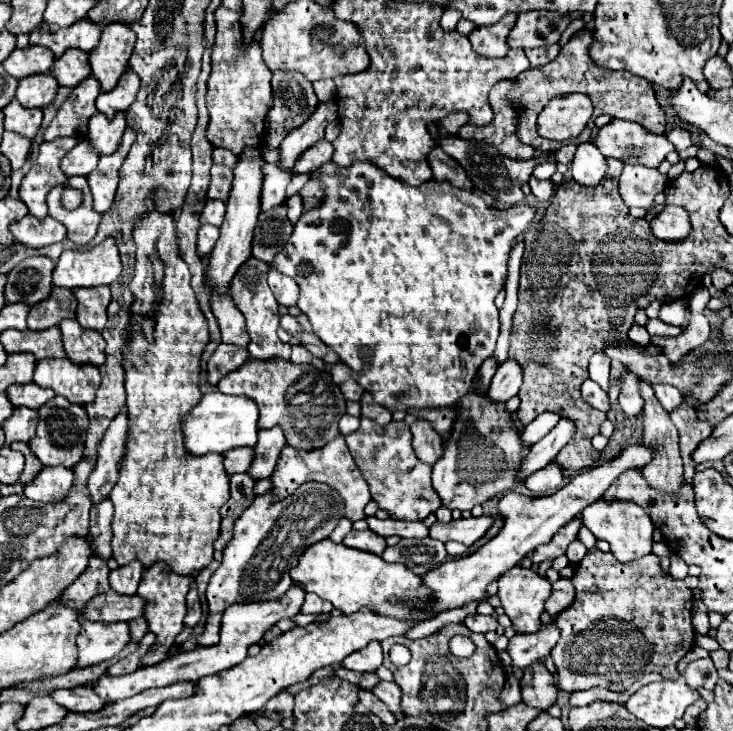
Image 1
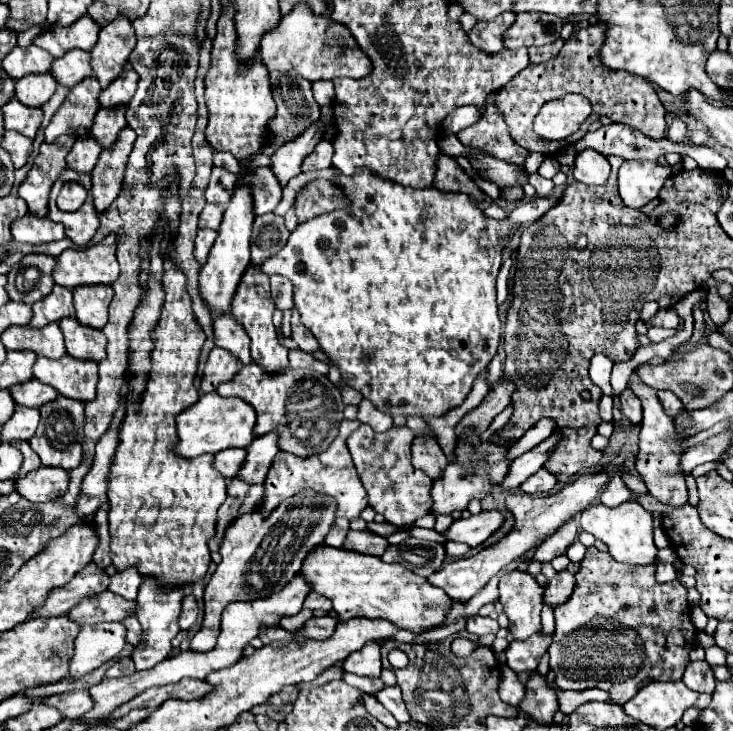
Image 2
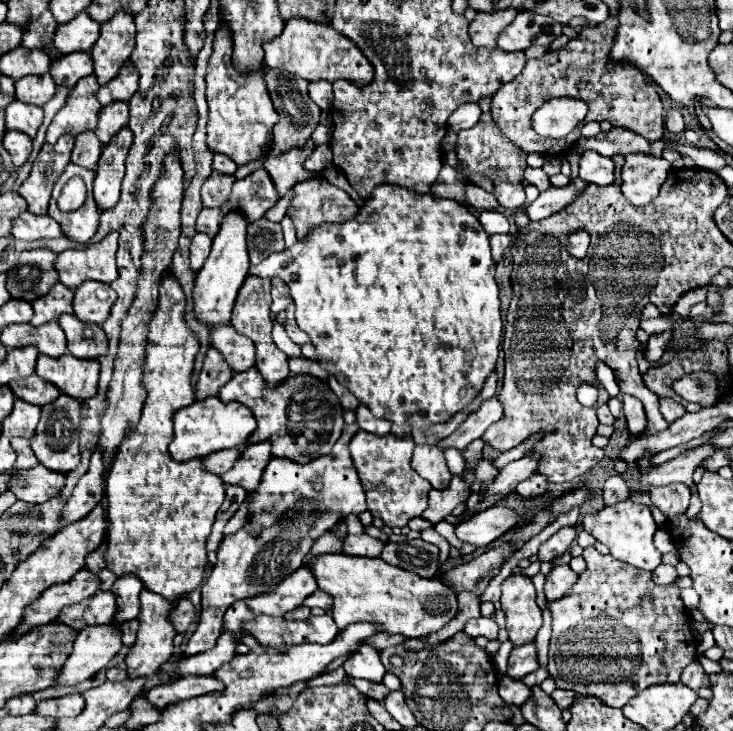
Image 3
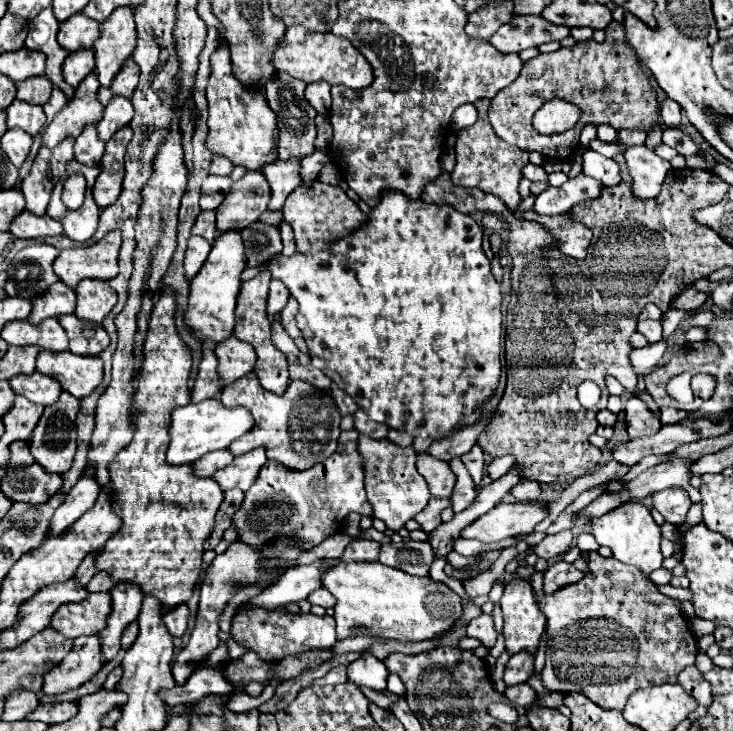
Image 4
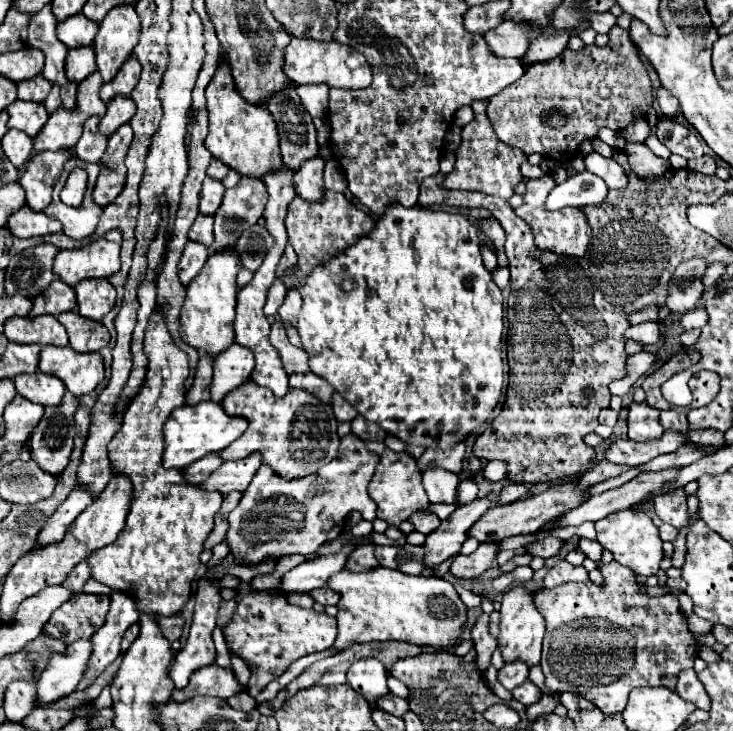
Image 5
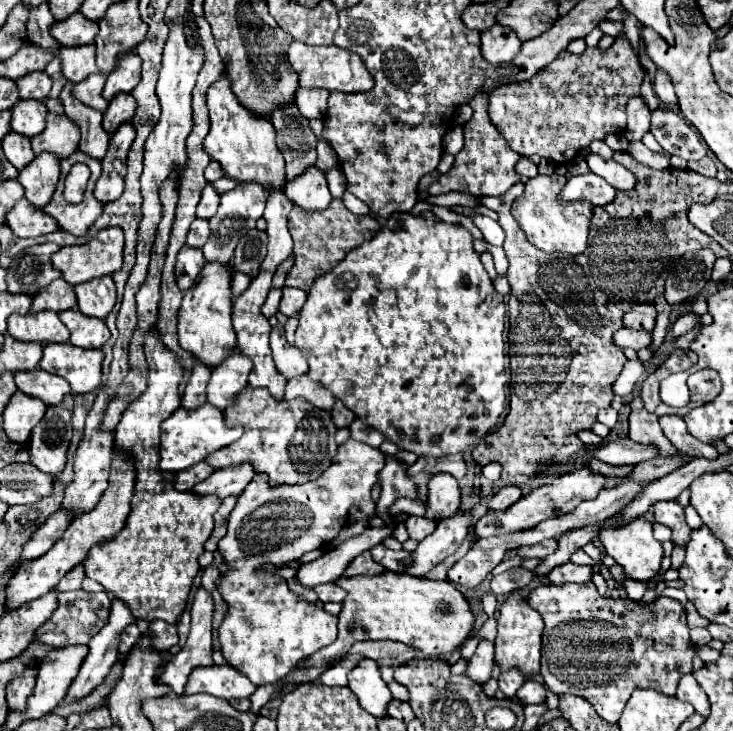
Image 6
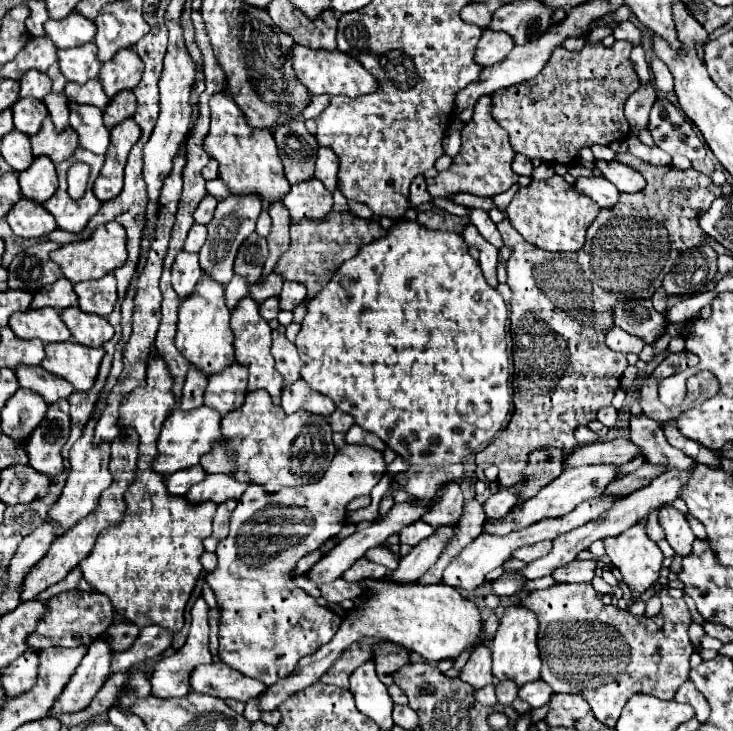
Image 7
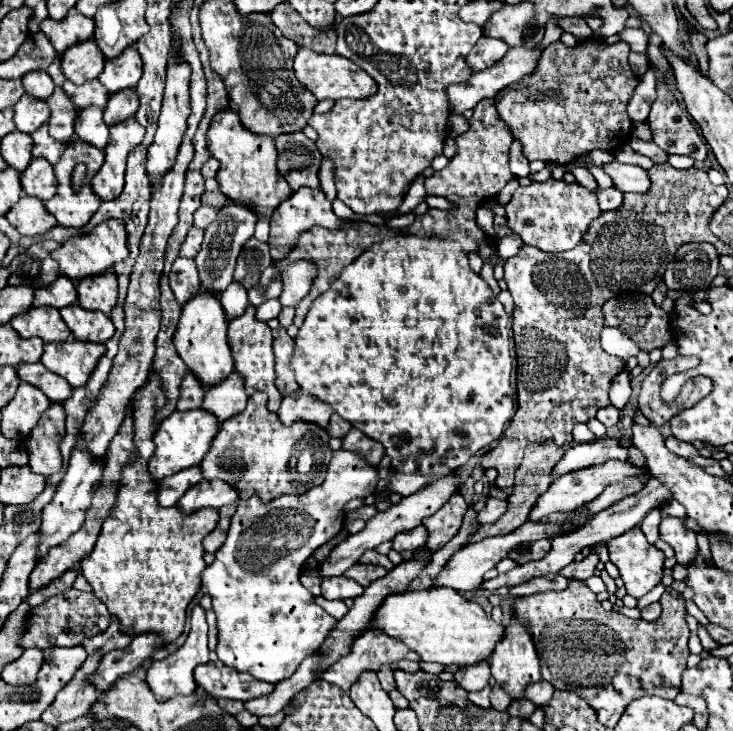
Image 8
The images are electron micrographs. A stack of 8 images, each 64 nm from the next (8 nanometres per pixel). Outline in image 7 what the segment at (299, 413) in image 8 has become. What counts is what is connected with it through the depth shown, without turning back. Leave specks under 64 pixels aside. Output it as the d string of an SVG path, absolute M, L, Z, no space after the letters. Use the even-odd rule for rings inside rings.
M298 380L296 384L290 384L288 388L282 390L280 406L286 414L306 410L312 414L330 416L336 410L336 406L332 404L332 400L328 396L322 396L320 392L314 392L312 388L308 388L308 384L304 380Z

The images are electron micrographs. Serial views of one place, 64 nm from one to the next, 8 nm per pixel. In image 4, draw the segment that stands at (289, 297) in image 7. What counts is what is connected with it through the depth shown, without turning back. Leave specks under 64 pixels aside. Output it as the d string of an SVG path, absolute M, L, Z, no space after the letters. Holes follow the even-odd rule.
M290 296L290 300L288 300L288 304L284 306L284 310L280 312L280 316L282 316L282 326L284 326L284 330L290 334L290 338L298 338L300 336L300 330L296 328L296 314L298 314L298 304L296 304L296 300Z

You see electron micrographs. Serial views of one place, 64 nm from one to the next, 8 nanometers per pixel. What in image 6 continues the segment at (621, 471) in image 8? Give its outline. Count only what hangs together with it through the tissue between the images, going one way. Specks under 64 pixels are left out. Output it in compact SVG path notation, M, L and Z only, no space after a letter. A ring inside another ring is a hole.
M578 468L566 474L556 476L550 484L544 484L536 490L532 490L530 494L522 496L516 504L512 504L508 510L504 512L488 512L486 516L480 518L480 522L476 524L476 536L500 536L500 534L510 534L510 532L522 532L522 530L530 530L534 528L538 522L546 520L546 518L556 518L562 514L572 512L580 502L596 498L600 494L600 490L604 488L604 476L592 472L590 468Z

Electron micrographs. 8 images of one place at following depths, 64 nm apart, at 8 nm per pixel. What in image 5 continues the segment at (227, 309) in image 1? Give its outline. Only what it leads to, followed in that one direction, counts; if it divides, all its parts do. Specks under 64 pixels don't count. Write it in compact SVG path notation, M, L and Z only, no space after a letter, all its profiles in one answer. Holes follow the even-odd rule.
M232 344L226 352L214 358L214 376L210 384L210 400L222 404L224 396L244 384L254 368L252 352L244 346Z

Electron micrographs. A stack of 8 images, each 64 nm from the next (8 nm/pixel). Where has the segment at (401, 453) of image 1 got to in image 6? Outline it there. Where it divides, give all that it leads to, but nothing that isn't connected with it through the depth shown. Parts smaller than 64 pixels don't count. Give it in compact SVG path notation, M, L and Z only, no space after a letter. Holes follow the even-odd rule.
M386 458L386 466L378 474L378 480L382 482L382 494L380 494L380 500L376 506L378 516L386 514L388 508L394 504L394 500L400 496L408 496L408 498L418 500L416 486L406 476L406 466L400 464L396 458Z

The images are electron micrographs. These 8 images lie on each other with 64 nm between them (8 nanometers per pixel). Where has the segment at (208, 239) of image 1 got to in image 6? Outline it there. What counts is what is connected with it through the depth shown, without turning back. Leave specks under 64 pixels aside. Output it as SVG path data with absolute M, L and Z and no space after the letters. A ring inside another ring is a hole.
M184 246L184 248L178 252L176 266L174 266L174 274L176 274L176 284L178 284L178 288L180 288L182 292L188 290L188 288L192 288L192 284L196 282L196 276L200 274L202 268L204 268L202 250Z

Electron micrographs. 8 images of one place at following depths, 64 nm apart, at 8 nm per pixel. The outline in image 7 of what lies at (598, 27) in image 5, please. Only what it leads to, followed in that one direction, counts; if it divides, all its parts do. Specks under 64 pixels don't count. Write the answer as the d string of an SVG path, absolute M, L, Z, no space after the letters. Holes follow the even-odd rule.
M628 22L628 26L618 26L618 28L614 30L614 38L618 38L618 40L628 40L628 42L634 44L634 46L640 46L640 44L642 44L642 32L640 32L632 22Z

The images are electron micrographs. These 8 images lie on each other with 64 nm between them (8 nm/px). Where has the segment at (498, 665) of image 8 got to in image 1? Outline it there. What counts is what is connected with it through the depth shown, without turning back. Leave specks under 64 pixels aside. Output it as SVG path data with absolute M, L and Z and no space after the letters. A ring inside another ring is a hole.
M510 568L498 580L498 598L504 612L512 620L516 634L532 634L540 630L540 614L550 596L548 578L538 576L530 568Z

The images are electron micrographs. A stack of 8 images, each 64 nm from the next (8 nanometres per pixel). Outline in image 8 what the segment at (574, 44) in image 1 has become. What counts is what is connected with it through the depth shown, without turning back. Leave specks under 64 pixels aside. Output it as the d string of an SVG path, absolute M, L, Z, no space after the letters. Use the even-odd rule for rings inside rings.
M590 38L574 48L568 48L562 42L554 42L540 54L538 68L530 76L518 80L518 84L510 84L498 94L496 108L500 118L510 126L514 138L522 142L524 156L530 162L542 160L566 166L584 152L594 148L614 152L630 140L632 120L628 118L626 106L638 84L638 76L628 66L628 54L630 48L626 42L606 44L600 38Z

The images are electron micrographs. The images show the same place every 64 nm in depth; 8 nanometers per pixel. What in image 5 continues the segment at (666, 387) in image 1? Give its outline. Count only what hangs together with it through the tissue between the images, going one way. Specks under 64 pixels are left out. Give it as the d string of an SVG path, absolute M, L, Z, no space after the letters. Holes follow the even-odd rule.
M664 410L660 412L660 424L664 430L672 430L676 434L686 434L688 432L688 420L684 412L678 410Z

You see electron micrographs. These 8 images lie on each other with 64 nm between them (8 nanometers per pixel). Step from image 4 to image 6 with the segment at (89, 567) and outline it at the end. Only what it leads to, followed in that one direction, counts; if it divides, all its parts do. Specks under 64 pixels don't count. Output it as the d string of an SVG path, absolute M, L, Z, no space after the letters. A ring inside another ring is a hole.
M76 566L72 568L72 572L68 572L68 576L64 576L64 580L60 580L60 584L56 584L56 592L64 592L64 590L80 590L80 584L84 580L84 566Z

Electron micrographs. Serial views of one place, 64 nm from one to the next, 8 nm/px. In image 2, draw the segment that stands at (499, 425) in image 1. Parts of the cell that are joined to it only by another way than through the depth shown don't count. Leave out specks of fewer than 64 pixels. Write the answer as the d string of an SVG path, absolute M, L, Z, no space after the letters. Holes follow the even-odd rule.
M470 428L466 432L466 438L458 442L456 446L456 462L450 462L442 474L440 480L434 482L432 486L432 514L450 514L454 510L464 510L472 498L484 498L494 486L502 482L502 478L508 472L510 462L506 460L506 446L498 444L488 444L480 442L480 436Z

